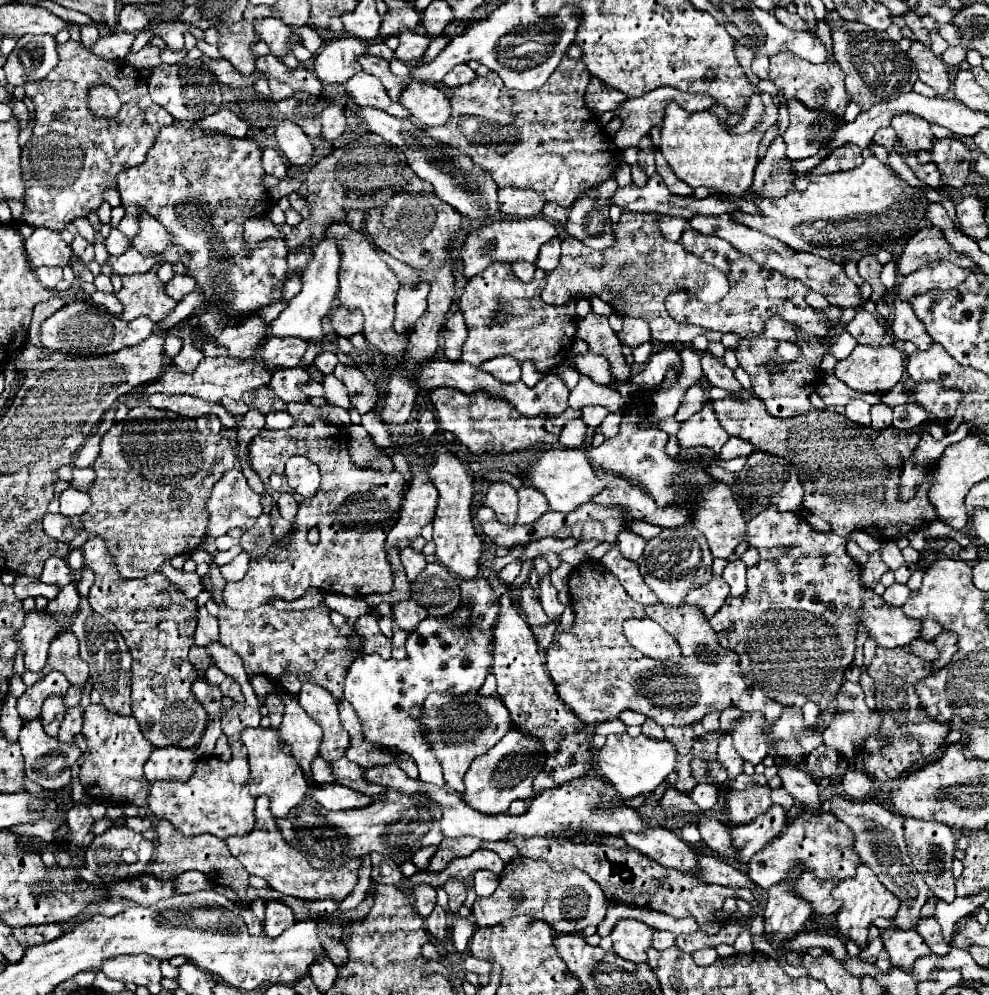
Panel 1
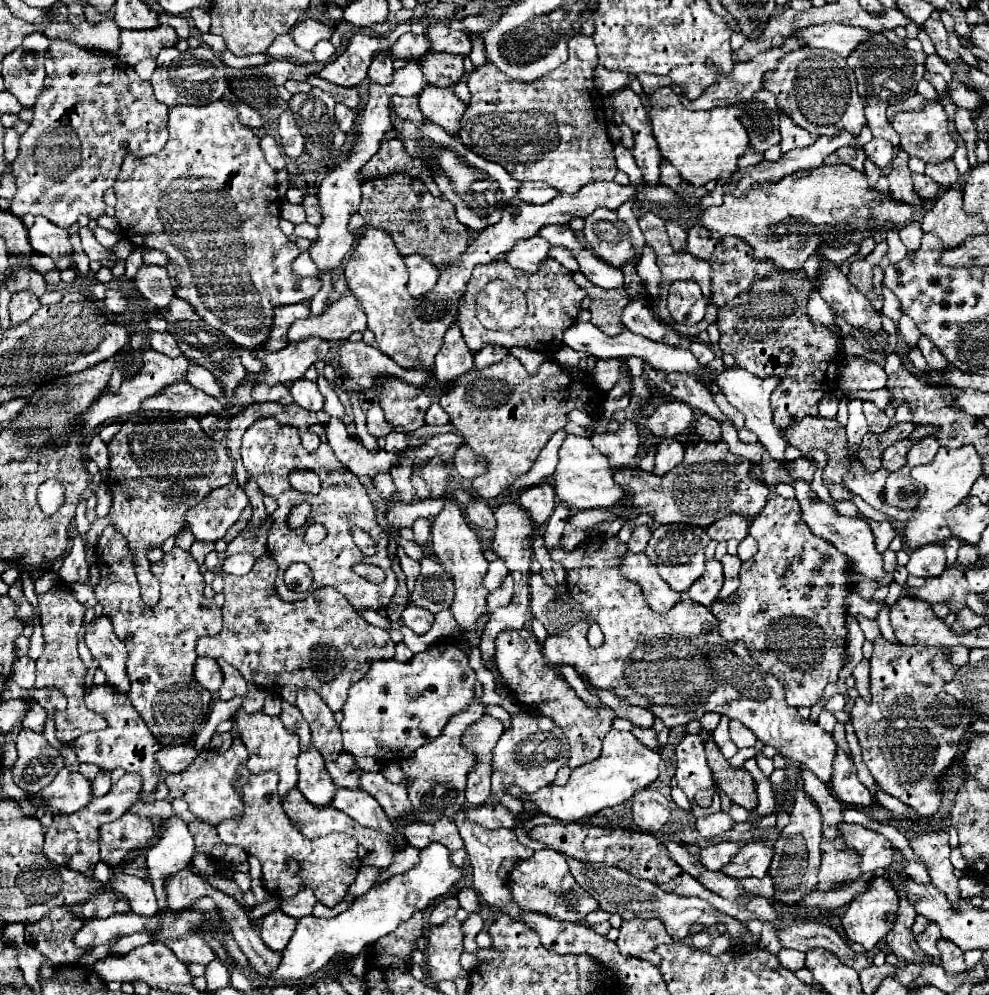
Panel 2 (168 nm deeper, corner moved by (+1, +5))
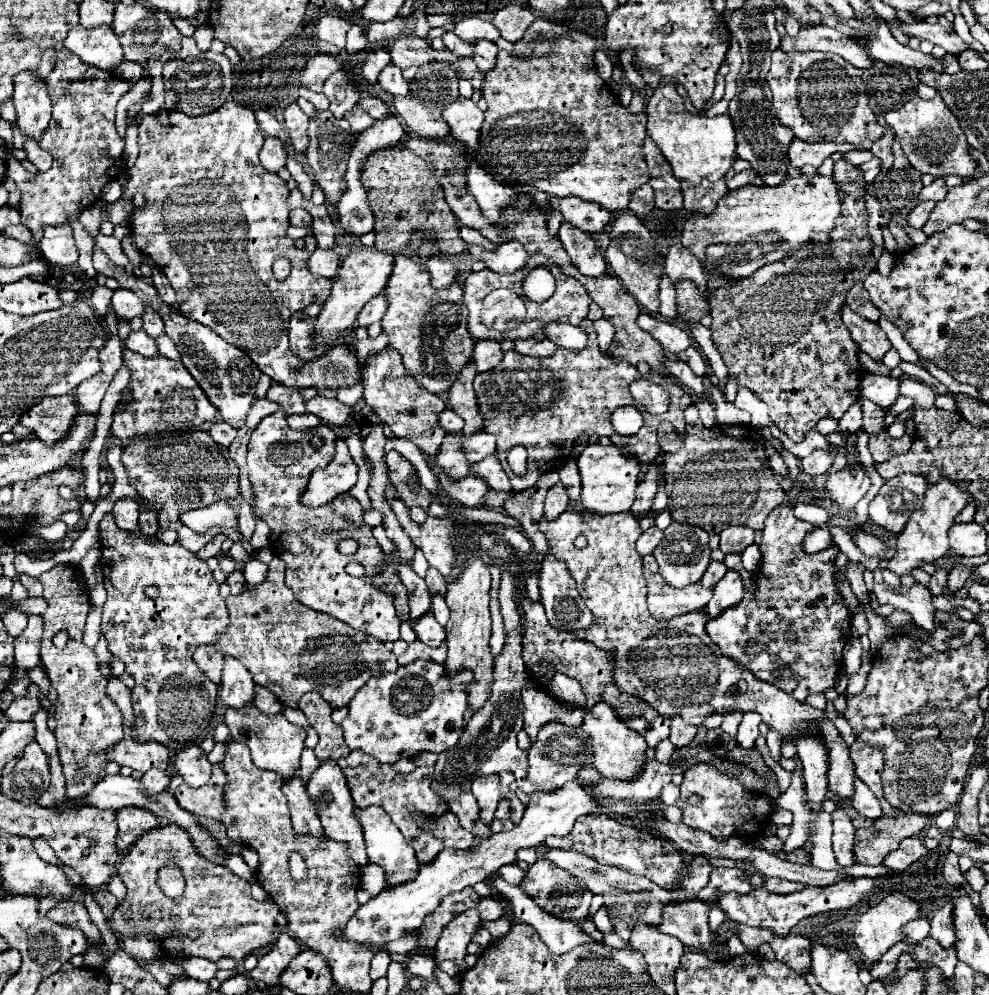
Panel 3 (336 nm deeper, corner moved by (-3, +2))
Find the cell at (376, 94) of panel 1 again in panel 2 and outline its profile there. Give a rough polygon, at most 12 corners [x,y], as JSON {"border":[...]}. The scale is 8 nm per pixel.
{"border":[[416,96],[391,99],[396,116],[422,122]]}

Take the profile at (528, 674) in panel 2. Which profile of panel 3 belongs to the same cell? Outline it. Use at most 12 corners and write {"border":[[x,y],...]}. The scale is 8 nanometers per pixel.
{"border":[[598,703],[582,729],[604,777],[632,781],[648,743]]}

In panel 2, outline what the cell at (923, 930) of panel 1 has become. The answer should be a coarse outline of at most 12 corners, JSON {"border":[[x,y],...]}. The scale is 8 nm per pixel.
{"border":[[940,938],[938,950],[946,972],[964,972],[964,952]]}

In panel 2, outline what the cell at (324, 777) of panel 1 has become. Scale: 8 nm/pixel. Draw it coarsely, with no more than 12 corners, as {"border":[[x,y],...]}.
{"border":[[342,752],[326,770],[338,788],[358,788],[360,768]]}

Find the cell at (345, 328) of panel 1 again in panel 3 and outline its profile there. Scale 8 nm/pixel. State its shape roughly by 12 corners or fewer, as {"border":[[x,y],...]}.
{"border":[[376,295],[356,319],[358,325],[380,321],[388,309],[388,299]]}

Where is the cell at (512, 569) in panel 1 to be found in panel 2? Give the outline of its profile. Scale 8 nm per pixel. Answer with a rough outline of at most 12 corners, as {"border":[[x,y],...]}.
{"border":[[454,642],[374,660],[352,684],[344,750],[406,758],[474,700]]}

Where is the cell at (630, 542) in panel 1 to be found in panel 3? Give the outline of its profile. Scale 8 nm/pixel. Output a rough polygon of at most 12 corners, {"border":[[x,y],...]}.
{"border":[[650,527],[636,541],[640,555],[650,555],[662,541],[662,531]]}

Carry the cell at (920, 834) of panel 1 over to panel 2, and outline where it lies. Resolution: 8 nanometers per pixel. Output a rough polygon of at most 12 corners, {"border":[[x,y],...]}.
{"border":[[924,832],[908,842],[932,886],[956,906],[960,892],[948,834]]}

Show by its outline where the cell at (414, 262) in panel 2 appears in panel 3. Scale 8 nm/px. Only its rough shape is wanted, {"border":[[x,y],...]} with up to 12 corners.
{"border":[[444,255],[428,259],[432,287],[444,289],[458,281],[458,269]]}

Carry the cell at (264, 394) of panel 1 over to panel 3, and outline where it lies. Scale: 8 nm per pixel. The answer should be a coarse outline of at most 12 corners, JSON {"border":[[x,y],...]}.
{"border":[[276,385],[268,389],[276,401],[288,415],[306,413],[304,397],[298,389]]}

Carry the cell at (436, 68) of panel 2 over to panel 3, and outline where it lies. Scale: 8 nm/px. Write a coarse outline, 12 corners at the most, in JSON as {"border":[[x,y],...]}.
{"border":[[402,35],[388,41],[390,63],[406,69],[430,61],[458,59],[448,49],[436,51],[424,39]]}

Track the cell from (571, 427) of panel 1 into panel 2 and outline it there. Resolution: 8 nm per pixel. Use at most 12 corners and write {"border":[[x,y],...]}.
{"border":[[558,430],[530,472],[516,478],[508,490],[522,490],[550,478],[558,464],[558,448],[566,430]]}

